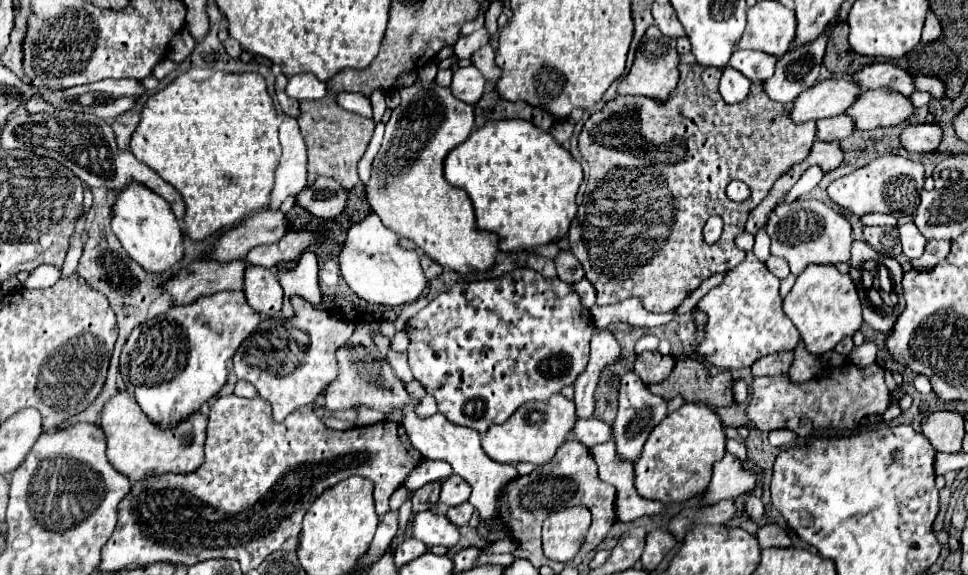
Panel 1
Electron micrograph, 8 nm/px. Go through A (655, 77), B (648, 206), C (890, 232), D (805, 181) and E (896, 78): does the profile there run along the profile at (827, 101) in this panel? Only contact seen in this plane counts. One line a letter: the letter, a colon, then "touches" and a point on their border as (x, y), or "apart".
A: apart
B: touches (798, 122)
C: apart
D: apart
E: touches (856, 82)

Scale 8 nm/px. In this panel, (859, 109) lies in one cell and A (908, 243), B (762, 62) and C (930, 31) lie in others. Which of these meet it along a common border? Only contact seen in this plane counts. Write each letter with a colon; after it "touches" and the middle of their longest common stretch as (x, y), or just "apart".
A: apart
B: apart
C: apart

